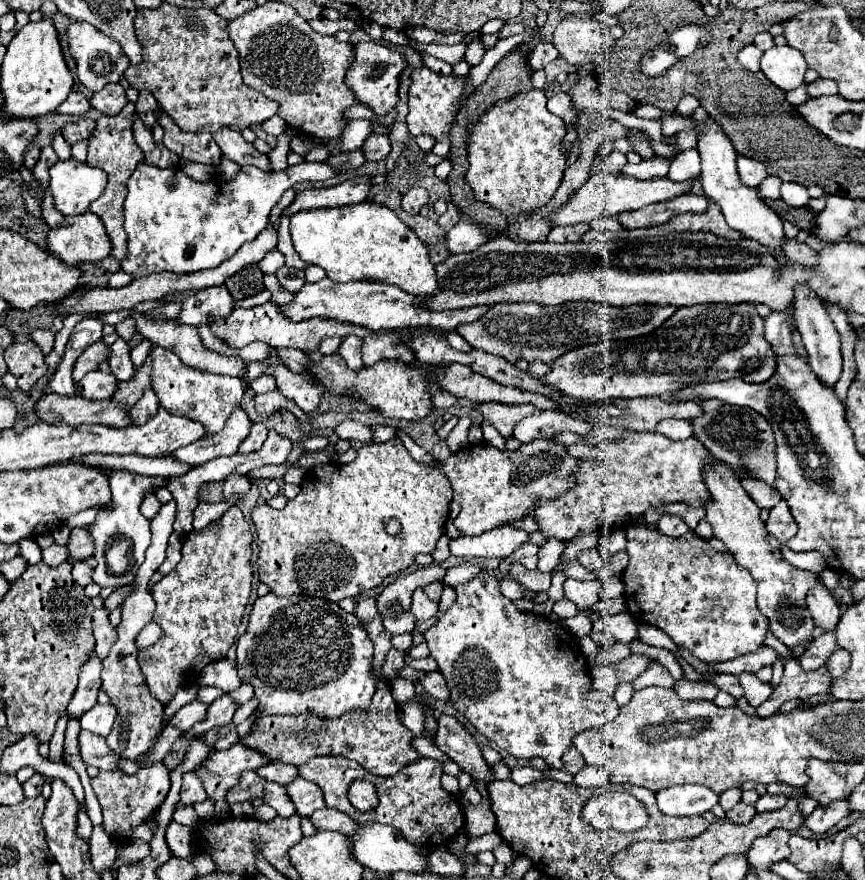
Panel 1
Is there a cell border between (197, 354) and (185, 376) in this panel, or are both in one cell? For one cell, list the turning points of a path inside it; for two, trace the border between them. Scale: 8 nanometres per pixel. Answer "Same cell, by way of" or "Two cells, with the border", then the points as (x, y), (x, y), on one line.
Two cells, with the border (189, 367), (192, 367), (194, 370), (204, 371), (213, 375), (226, 375), (229, 377), (239, 378), (240, 380), (242, 380)

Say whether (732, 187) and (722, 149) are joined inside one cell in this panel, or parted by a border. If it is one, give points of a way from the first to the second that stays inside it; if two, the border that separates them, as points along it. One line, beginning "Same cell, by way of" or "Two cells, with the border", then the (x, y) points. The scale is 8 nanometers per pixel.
Same cell, by way of (723, 168)

